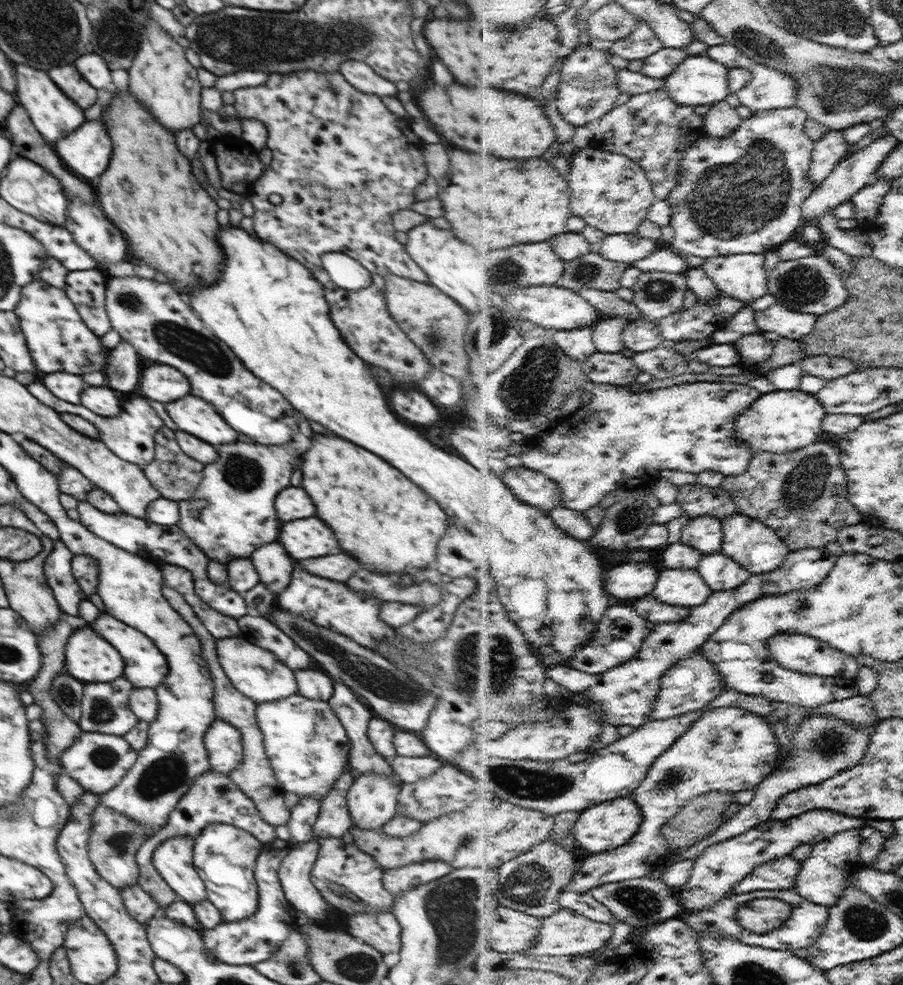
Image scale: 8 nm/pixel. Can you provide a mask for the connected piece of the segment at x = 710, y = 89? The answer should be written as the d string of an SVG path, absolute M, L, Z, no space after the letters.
M694 54L666 79L666 90L688 106L713 105L730 94L730 71L725 63L707 54Z

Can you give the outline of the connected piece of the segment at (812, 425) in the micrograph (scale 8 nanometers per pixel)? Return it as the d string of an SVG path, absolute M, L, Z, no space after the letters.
M775 390L764 393L741 417L737 418L736 435L744 443L754 447L754 456L758 453L790 453L806 449L820 441L825 430L825 418L828 415L825 403L810 391Z

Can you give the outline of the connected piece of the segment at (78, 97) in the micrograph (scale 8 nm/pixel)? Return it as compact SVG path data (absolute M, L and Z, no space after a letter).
M74 64L50 69L48 74L50 74L52 82L56 82L55 86L62 90L62 94L66 94L68 98L71 98L80 108L83 108L83 111L96 102L97 89L84 80Z

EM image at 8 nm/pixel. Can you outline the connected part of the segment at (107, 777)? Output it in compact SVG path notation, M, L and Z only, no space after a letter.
M82 731L74 744L61 753L60 763L64 772L86 791L102 794L112 790L136 762L138 753L121 736Z

